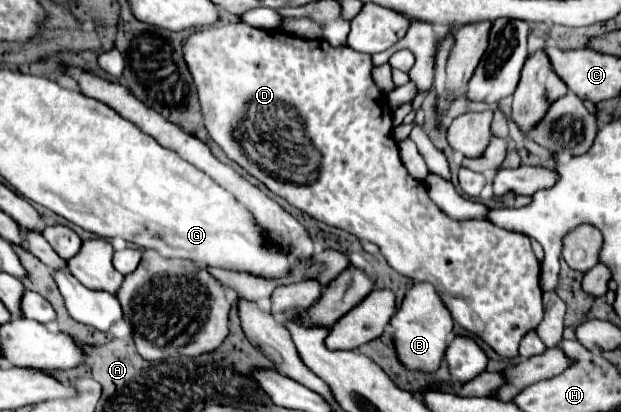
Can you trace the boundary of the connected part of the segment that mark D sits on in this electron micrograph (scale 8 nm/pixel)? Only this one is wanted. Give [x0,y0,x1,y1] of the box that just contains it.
[183,22,543,358]

